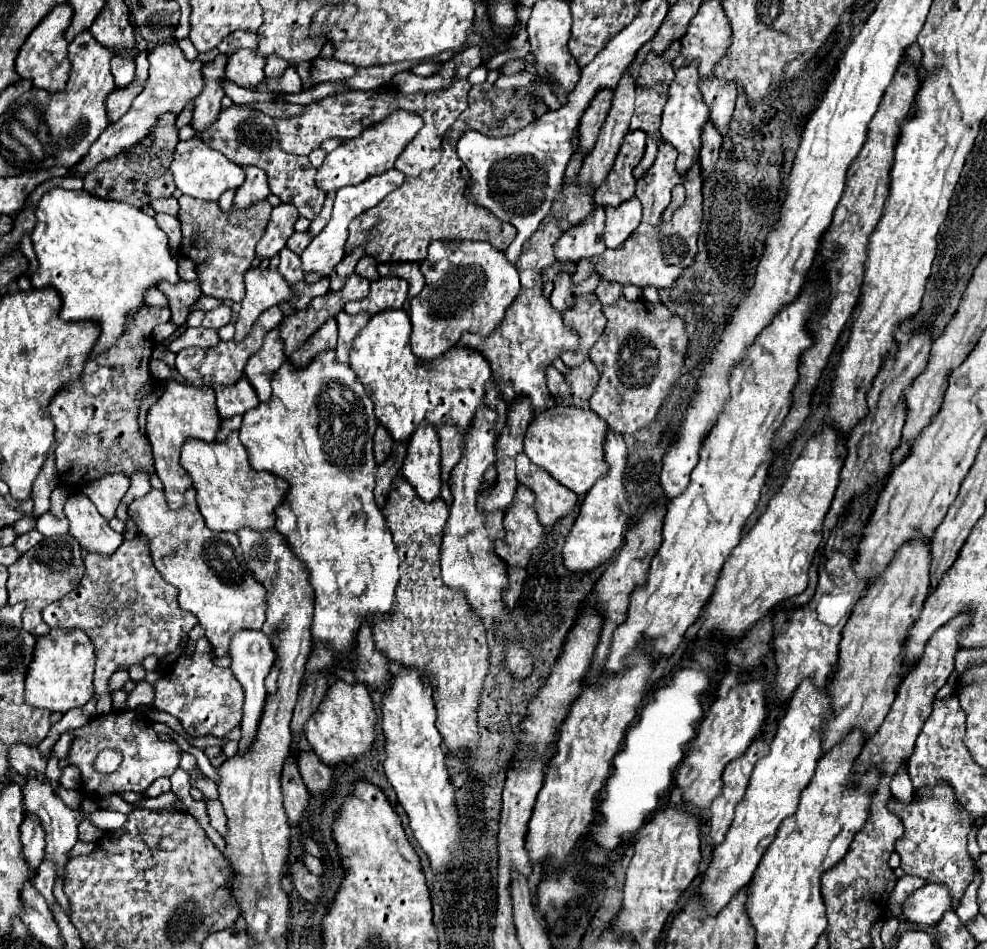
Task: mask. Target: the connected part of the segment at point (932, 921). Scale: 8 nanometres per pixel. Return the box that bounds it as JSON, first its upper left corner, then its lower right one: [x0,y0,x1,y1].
[901,884,951,926]

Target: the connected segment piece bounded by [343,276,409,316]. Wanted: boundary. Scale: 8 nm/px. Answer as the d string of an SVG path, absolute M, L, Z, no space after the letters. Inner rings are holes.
M381 276L379 280L371 282L371 290L367 298L363 300L353 300L345 304L347 314L357 314L361 310L369 312L371 316L389 308L401 308L403 302L407 300L409 294L409 284L403 278L397 276Z

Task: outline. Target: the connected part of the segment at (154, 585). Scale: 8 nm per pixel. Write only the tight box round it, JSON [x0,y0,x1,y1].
[43,536,197,714]

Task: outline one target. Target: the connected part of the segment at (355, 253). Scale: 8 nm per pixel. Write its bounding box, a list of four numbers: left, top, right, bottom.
[329,246,365,292]

